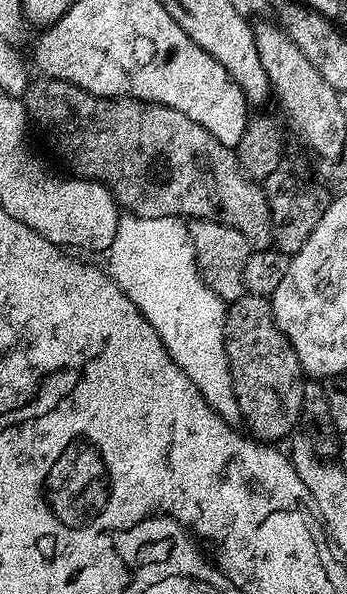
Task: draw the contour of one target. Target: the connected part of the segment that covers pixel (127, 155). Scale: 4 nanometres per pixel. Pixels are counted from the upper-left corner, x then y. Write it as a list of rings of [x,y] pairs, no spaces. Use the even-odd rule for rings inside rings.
[[[39,76],[28,85],[26,94],[23,95],[21,101],[27,107],[27,113],[30,121],[43,122],[43,134],[51,141],[51,146],[72,166],[74,173],[81,178],[89,178],[93,182],[100,182],[102,186],[106,186],[109,193],[115,197],[115,201],[127,214],[136,214],[139,218],[170,218],[172,216],[186,216],[191,220],[202,220],[205,222],[220,222],[223,226],[233,228],[237,232],[241,232],[241,236],[245,236],[245,240],[250,242],[252,247],[267,248],[272,245],[271,241],[271,204],[269,201],[268,191],[263,191],[264,187],[249,175],[244,174],[242,168],[239,167],[239,159],[236,151],[232,147],[221,144],[215,139],[208,130],[201,128],[201,124],[197,124],[193,120],[189,120],[189,116],[185,116],[185,112],[181,112],[177,108],[169,108],[162,106],[156,102],[143,102],[140,98],[99,98],[96,94],[85,92],[79,86],[74,86],[68,82],[62,82],[56,78],[48,78]]]

